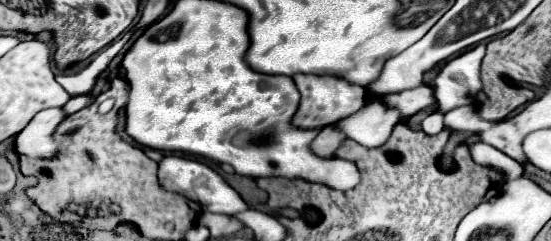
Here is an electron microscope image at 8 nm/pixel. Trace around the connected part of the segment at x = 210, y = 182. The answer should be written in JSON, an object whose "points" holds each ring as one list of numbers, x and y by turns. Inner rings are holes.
{"points":[[165,155,159,161,159,171,157,171,159,183,163,189,171,191,171,193,179,193,195,203,199,203,203,209,211,211,211,213,225,213,225,215,233,215,239,211,247,209,247,203,239,197,239,193,229,187,225,183,225,179,215,173,211,167,207,167,205,163,193,161,193,159,185,159,185,157,177,157,177,155]]}

